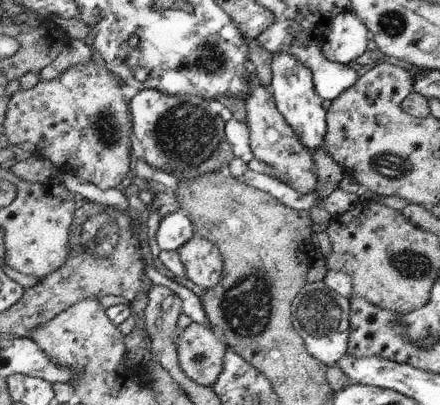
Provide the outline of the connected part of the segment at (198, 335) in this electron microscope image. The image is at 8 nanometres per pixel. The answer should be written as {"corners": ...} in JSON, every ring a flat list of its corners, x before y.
{"corners":[[191,322,179,332,177,357,179,367,193,382,211,387,223,371,223,359,227,345,213,333,213,325]]}

